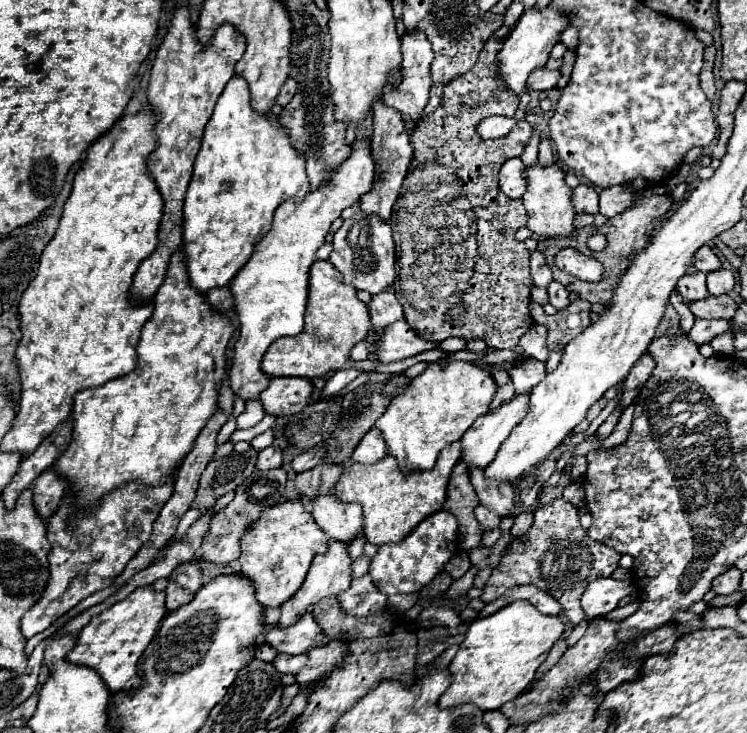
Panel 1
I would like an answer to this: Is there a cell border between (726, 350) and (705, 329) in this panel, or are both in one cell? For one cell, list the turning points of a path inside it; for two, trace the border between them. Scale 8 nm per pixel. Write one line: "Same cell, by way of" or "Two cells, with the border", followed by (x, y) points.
Two cells, with the border (709, 343), (709, 341), (712, 341), (715, 337), (718, 337), (720, 334), (732, 330)

